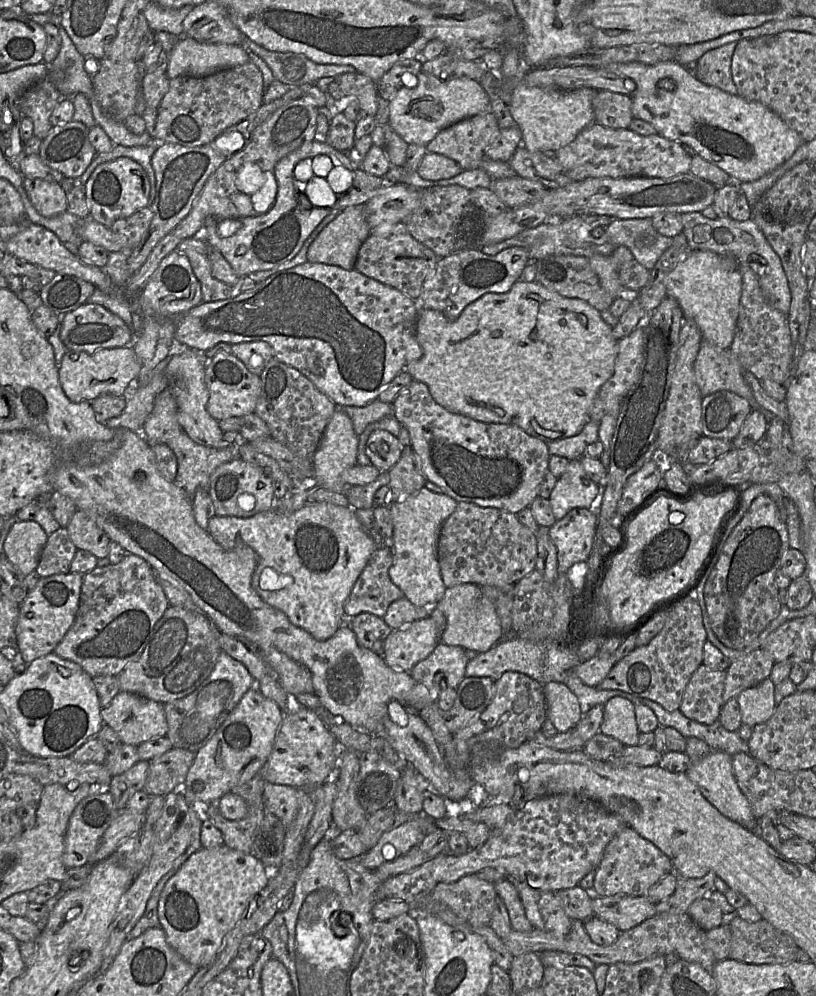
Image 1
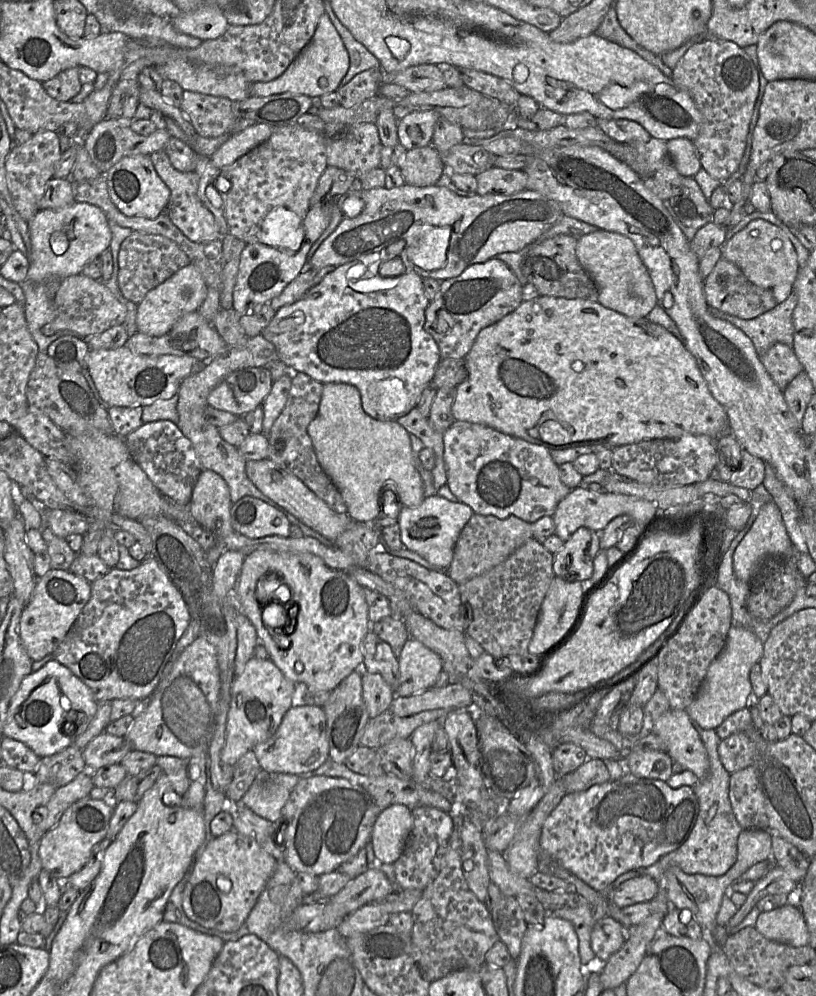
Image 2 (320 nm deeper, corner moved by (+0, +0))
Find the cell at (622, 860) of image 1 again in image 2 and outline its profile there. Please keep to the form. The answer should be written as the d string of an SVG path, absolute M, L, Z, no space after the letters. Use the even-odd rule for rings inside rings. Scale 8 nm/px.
M640 875L621 883L614 891L613 902L620 908L653 900L661 884L650 875Z

